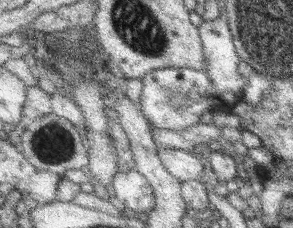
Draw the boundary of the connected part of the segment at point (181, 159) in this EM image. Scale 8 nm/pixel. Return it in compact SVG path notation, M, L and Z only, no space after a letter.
M159 147L159 153L165 167L183 182L199 180L199 177L205 173L205 161L196 157L195 152Z

